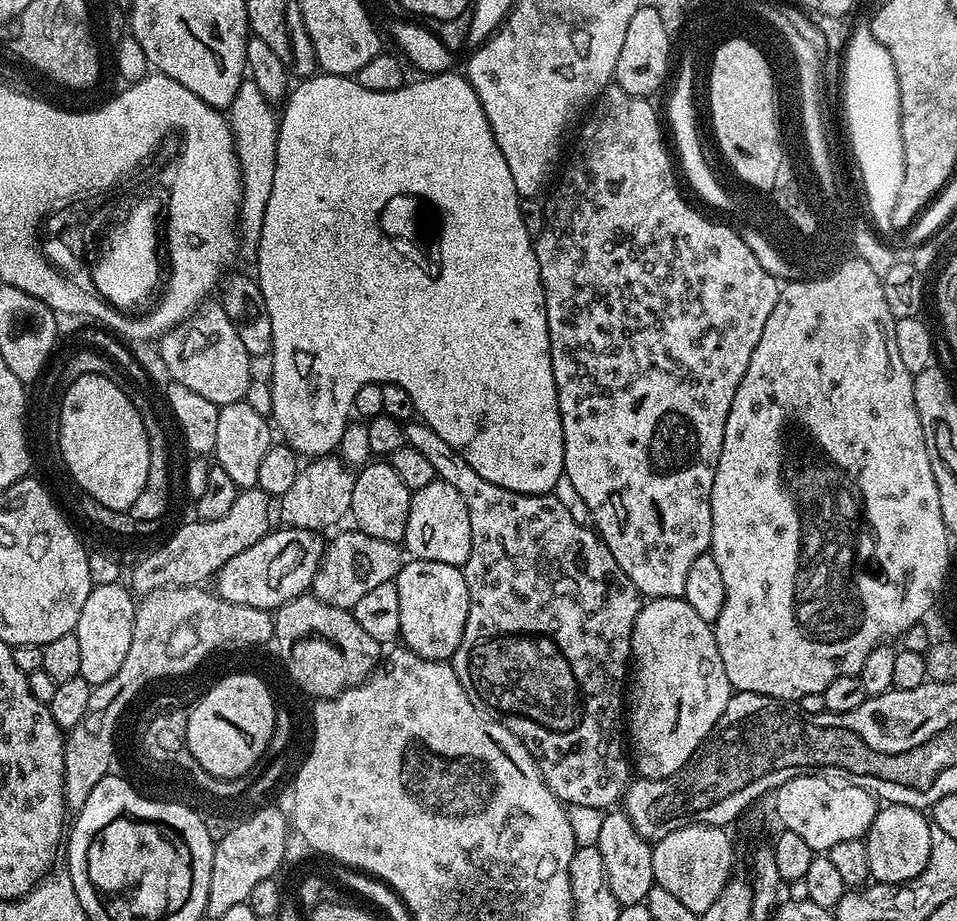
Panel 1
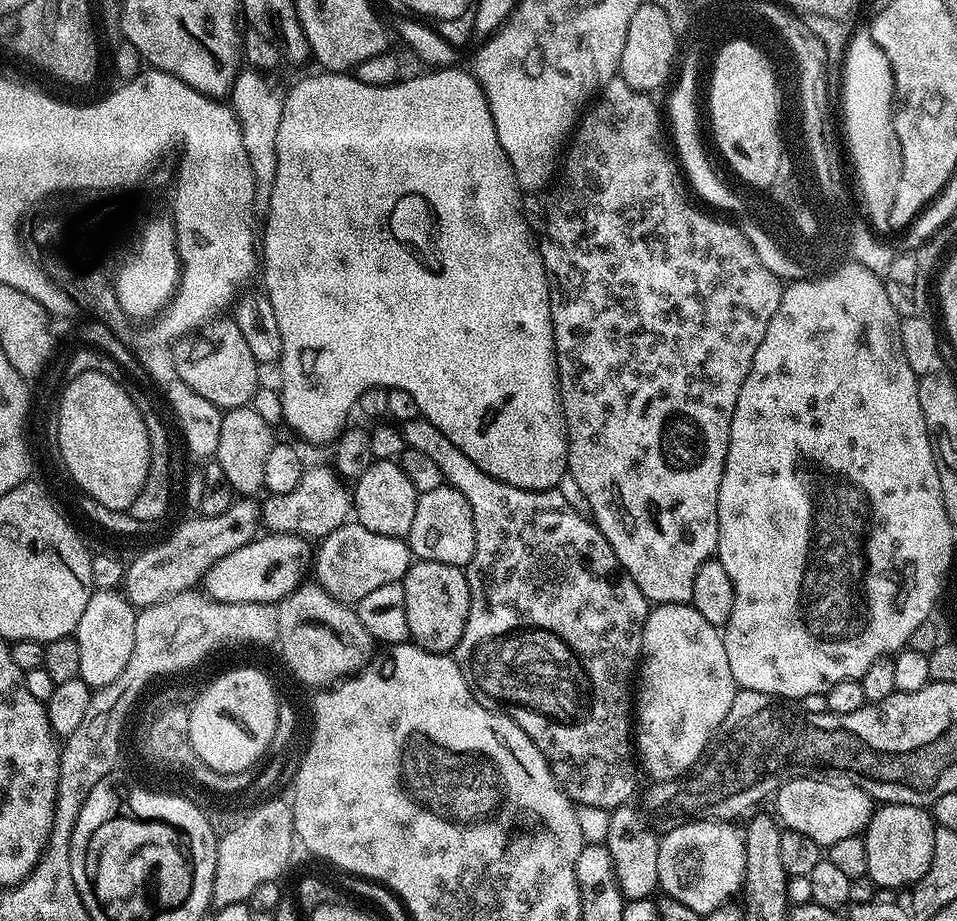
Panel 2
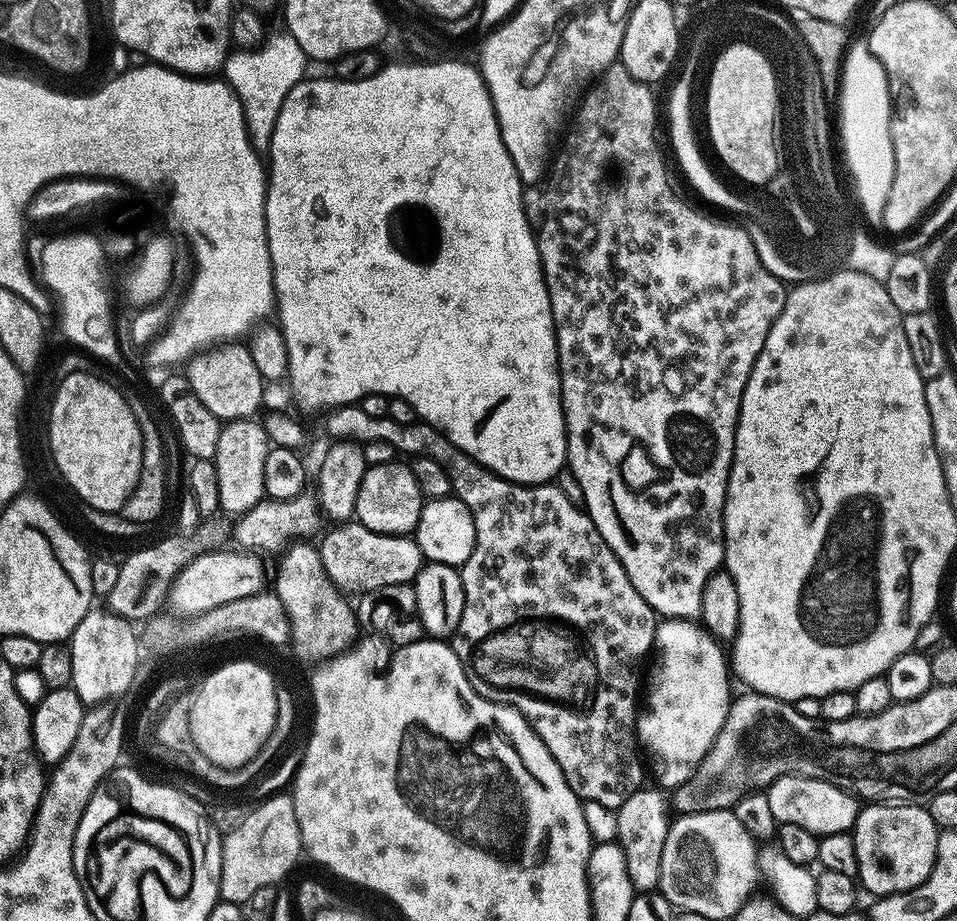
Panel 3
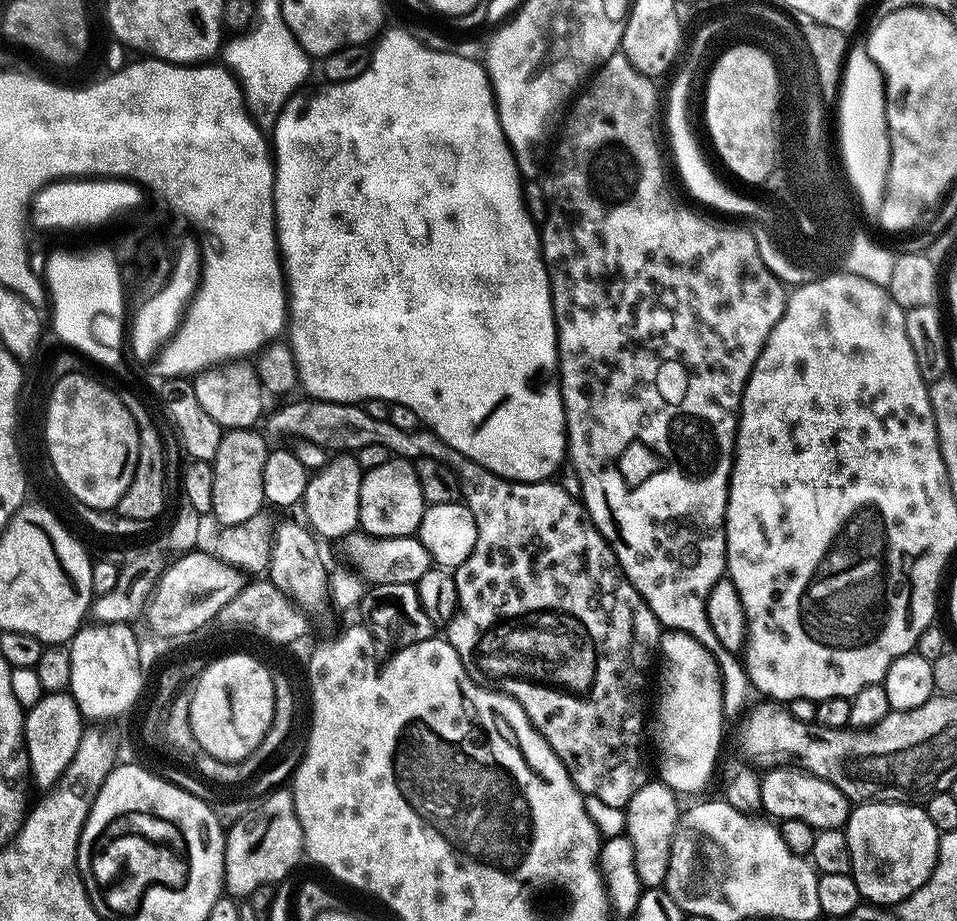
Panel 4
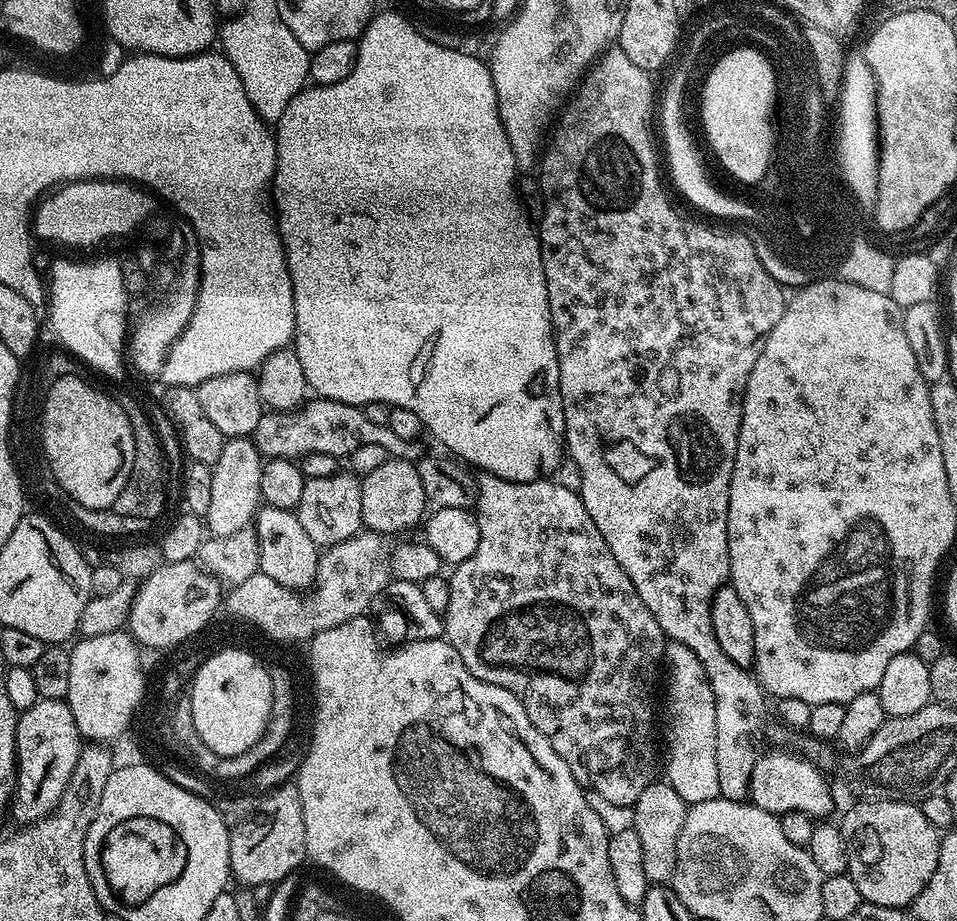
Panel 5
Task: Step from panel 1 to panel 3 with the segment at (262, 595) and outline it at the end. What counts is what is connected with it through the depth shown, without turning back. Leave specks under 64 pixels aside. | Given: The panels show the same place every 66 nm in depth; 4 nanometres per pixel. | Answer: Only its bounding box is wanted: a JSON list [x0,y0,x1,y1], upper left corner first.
[170,550,265,617]

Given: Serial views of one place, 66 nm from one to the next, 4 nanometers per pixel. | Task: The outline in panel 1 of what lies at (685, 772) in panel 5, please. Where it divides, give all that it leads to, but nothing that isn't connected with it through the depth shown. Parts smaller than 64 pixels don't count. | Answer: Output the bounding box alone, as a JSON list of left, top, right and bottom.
[626,596,734,780]

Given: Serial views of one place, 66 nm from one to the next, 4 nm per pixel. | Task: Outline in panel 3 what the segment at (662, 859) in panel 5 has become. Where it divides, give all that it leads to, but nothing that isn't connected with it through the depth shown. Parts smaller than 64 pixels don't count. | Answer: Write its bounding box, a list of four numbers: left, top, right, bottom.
[615,790,670,893]

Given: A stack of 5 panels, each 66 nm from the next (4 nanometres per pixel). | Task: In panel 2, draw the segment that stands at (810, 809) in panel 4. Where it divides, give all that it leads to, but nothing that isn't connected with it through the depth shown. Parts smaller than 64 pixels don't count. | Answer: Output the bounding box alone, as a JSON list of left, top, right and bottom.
[774,774,874,846]

